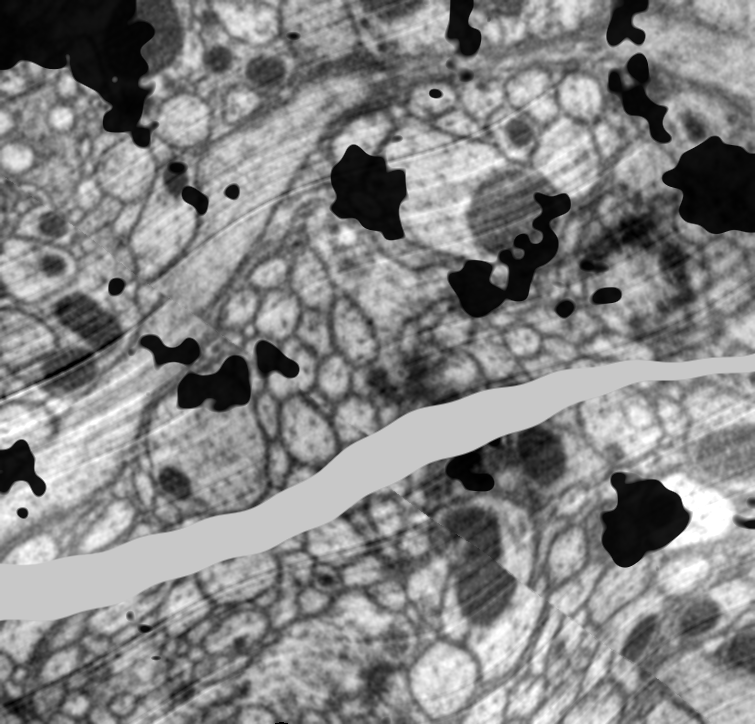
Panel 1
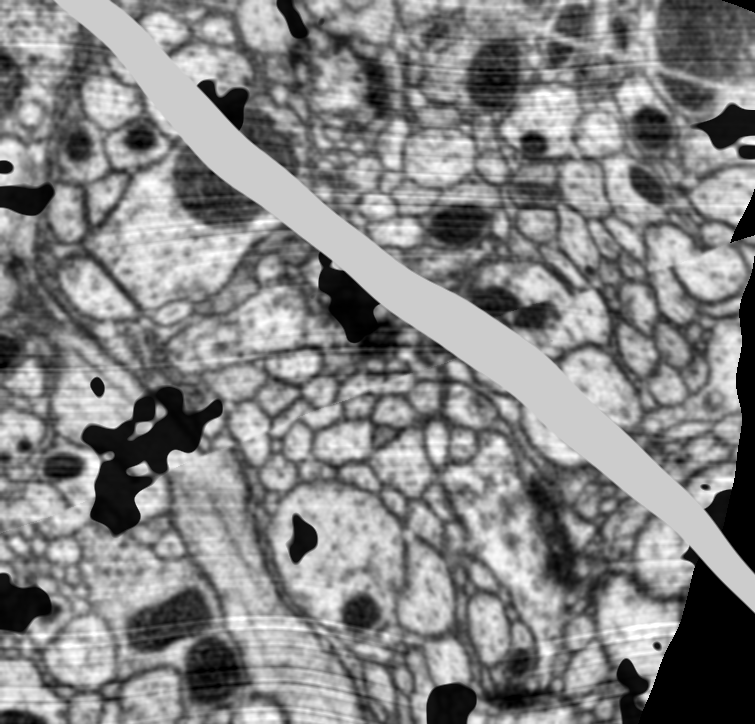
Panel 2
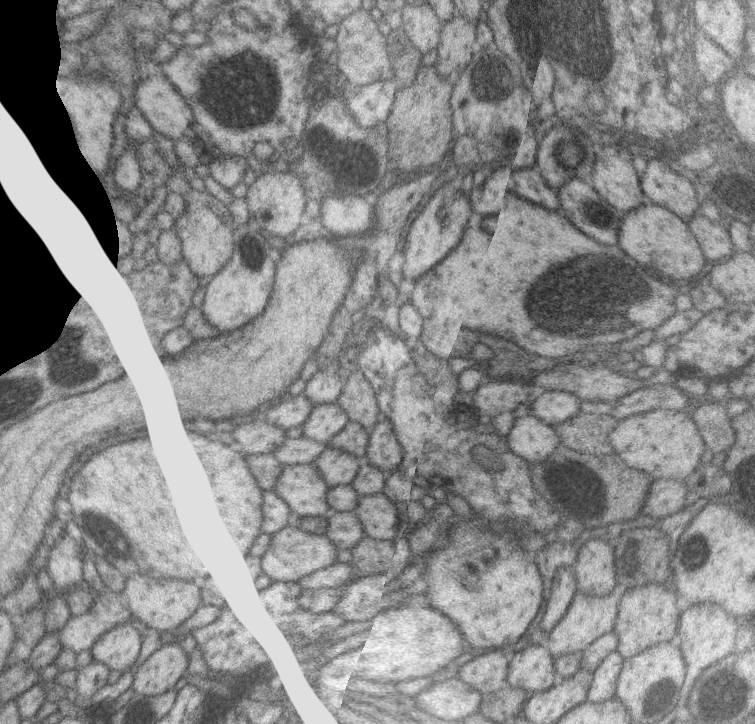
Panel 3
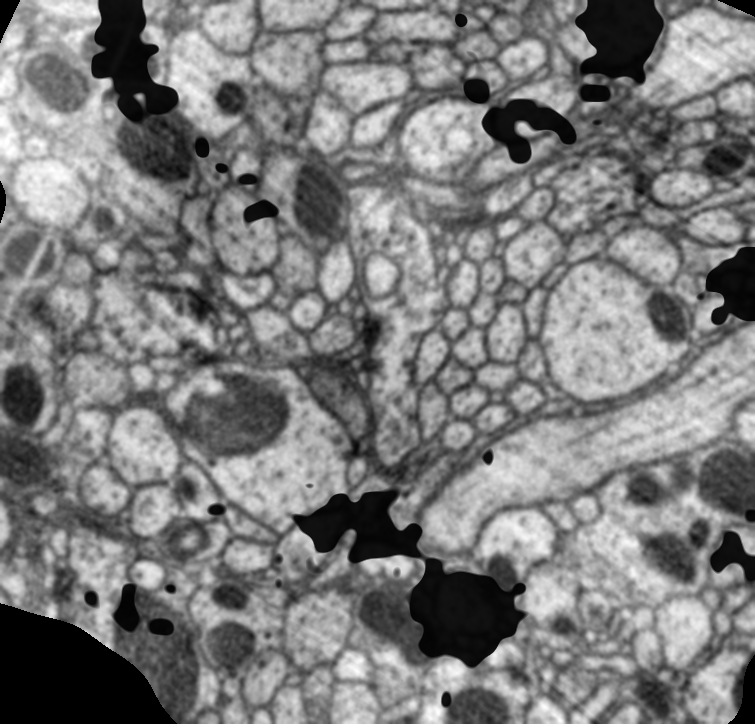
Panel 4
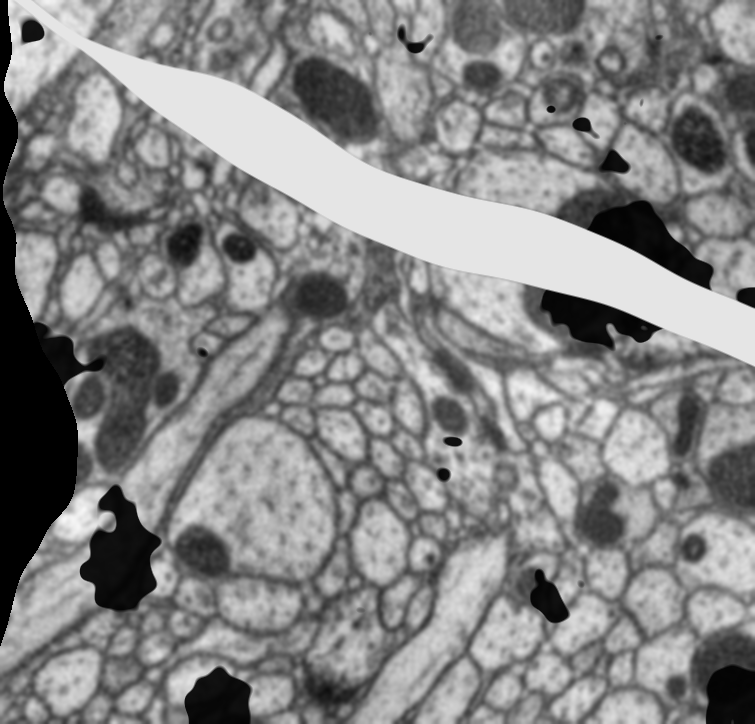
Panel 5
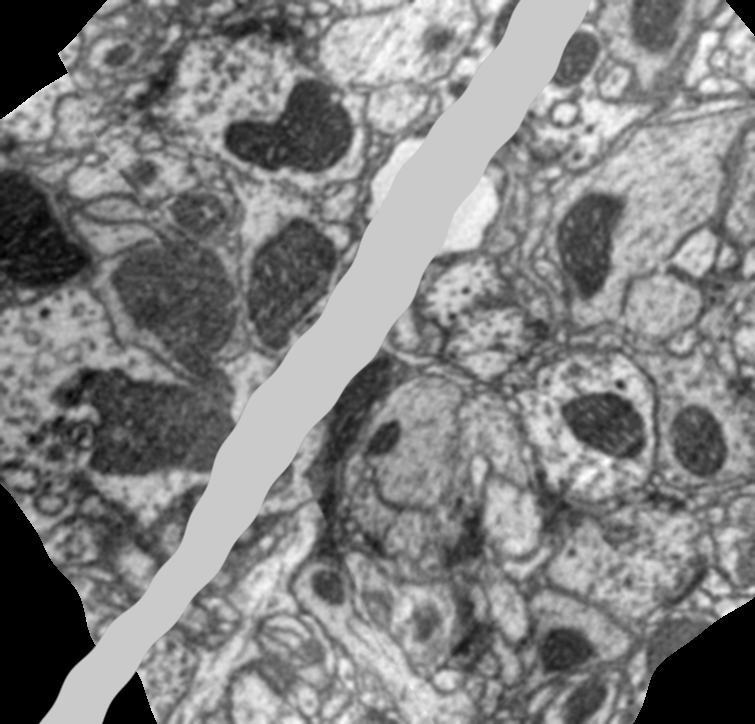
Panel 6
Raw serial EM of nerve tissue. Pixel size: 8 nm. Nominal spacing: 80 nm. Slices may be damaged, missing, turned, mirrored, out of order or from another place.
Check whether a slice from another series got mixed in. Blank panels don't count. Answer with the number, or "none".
6

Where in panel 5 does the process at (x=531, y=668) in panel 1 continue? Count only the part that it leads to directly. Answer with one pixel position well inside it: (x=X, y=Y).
(x=570, y=581)

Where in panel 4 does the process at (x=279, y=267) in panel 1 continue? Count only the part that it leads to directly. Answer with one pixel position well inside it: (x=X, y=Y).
(x=457, y=434)

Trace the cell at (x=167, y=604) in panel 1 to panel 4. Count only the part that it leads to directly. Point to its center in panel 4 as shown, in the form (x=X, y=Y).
(x=720, y=224)

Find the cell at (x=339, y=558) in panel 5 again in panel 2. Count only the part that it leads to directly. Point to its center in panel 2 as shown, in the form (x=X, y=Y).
(x=421, y=518)

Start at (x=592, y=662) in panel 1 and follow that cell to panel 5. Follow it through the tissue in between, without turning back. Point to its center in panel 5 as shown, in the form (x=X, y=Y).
(x=620, y=672)

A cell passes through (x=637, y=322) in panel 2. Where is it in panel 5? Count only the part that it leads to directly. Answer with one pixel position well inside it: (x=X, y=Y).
(x=548, y=674)

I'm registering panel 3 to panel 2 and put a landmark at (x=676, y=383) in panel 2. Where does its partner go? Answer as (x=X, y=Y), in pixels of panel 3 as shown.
(x=458, y=711)

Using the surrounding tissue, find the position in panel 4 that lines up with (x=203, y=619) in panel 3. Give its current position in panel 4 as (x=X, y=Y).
(x=617, y=218)

